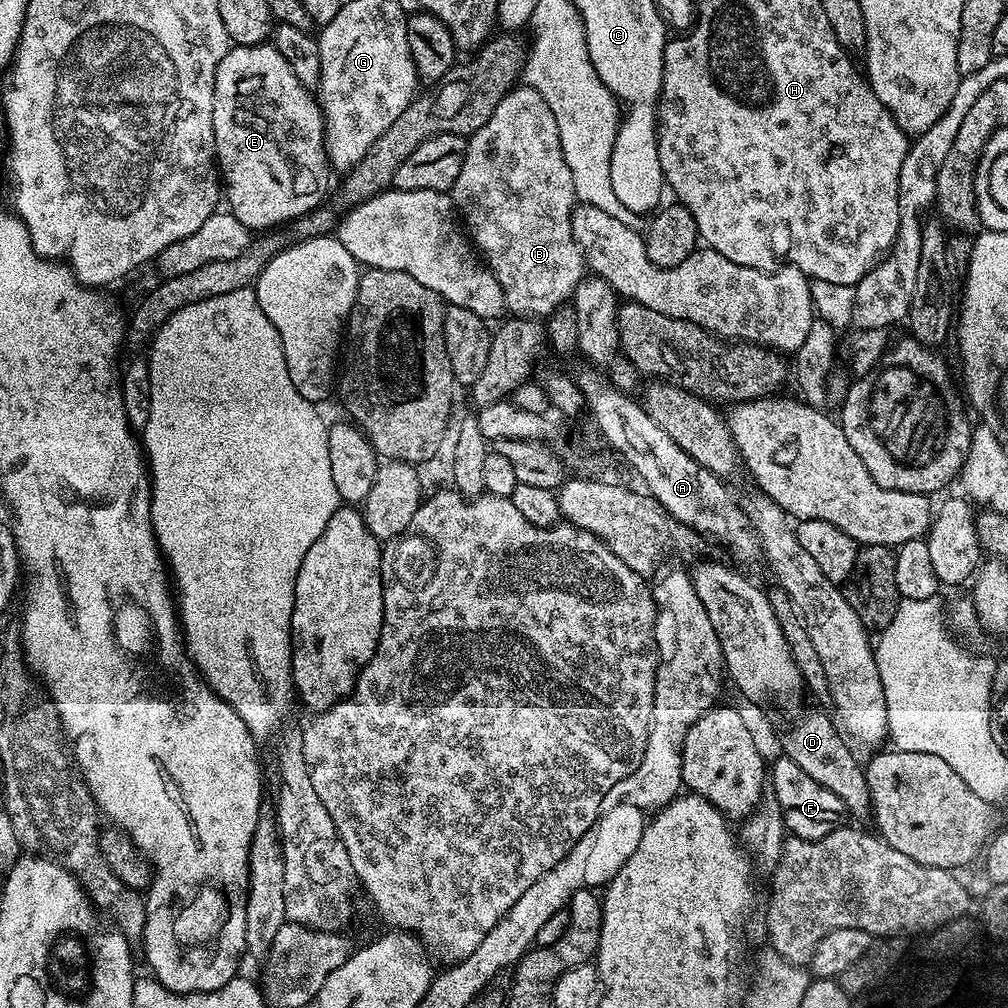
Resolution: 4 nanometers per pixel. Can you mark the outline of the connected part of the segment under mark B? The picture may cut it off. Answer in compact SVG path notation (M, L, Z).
M527 86L511 88L502 102L494 106L490 122L467 137L467 142L462 170L458 170L458 178L450 190L463 227L471 243L482 253L494 278L498 278L507 311L520 318L547 318L571 301L586 275L584 252L572 237L570 226L572 210L578 203L574 178L562 154L554 110L550 110L546 98L542 98L538 90Z

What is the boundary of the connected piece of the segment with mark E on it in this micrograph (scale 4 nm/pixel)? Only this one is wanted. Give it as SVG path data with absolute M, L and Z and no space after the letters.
M271 43L229 47L226 58L222 58L222 62L218 62L218 74L214 78L212 125L214 126L218 172L222 177L223 187L226 189L226 204L228 200L227 207L234 214L234 218L238 218L238 222L242 222L242 226L253 230L272 230L277 226L287 225L302 214L319 208L325 203L324 195L328 192L330 165L328 151L324 148L324 114L320 111L320 101L310 89L298 80L297 75L290 68L290 63L286 62L282 54Z

